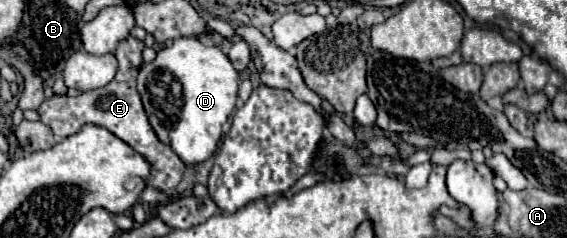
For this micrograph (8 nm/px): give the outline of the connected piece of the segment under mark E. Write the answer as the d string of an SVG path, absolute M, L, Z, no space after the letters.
M128 36L116 50L116 60L118 60L118 72L114 80L102 88L84 92L80 96L52 96L50 100L44 100L42 106L38 108L38 114L46 126L52 128L56 138L68 138L76 134L84 124L96 124L106 130L110 130L114 136L124 140L130 148L134 148L144 160L150 164L150 174L148 174L148 186L160 190L166 198L174 200L178 198L178 184L182 180L182 174L186 166L182 160L172 152L170 146L162 144L156 136L154 130L150 128L150 122L146 118L146 112L142 108L140 96L136 92L136 76L142 66L142 50L144 42Z

